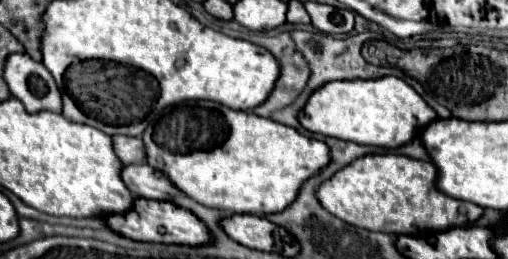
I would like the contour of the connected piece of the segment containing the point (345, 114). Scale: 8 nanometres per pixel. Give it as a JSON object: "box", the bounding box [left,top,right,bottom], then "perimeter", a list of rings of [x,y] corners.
{"box":[299,76,437,148],"perimeter":[[[385,76],[375,80],[333,80],[311,92],[307,104],[299,112],[299,122],[309,132],[351,140],[357,144],[373,144],[397,148],[415,138],[419,128],[427,126],[437,114],[427,102],[401,78]]]}

